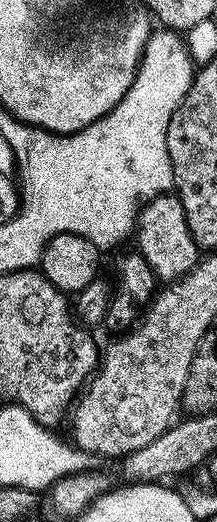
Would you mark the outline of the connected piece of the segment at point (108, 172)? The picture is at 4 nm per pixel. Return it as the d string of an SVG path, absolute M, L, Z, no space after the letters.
M158 30L152 31L147 37L147 44L143 48L143 57L139 60L139 66L135 70L135 77L131 85L125 90L123 97L111 110L106 112L100 120L85 126L80 132L71 132L67 136L61 136L50 132L47 136L31 136L31 148L39 148L39 160L43 160L43 168L47 168L47 180L27 180L27 212L20 208L23 216L35 216L35 224L39 224L39 220L47 220L47 224L43 224L43 228L31 228L31 232L27 232L27 236L31 236L31 240L39 240L39 244L35 244L35 248L43 248L57 234L81 234L81 238L89 238L89 242L93 242L100 250L107 248L115 248L127 235L135 232L135 221L137 213L147 201L152 200L154 196L162 196L170 193L175 186L173 178L173 166L169 162L169 150L167 149L167 127L173 116L173 110L177 108L181 98L185 96L189 86L191 85L191 77L193 75L193 61L189 51L185 49L182 39L179 40L174 31Z

